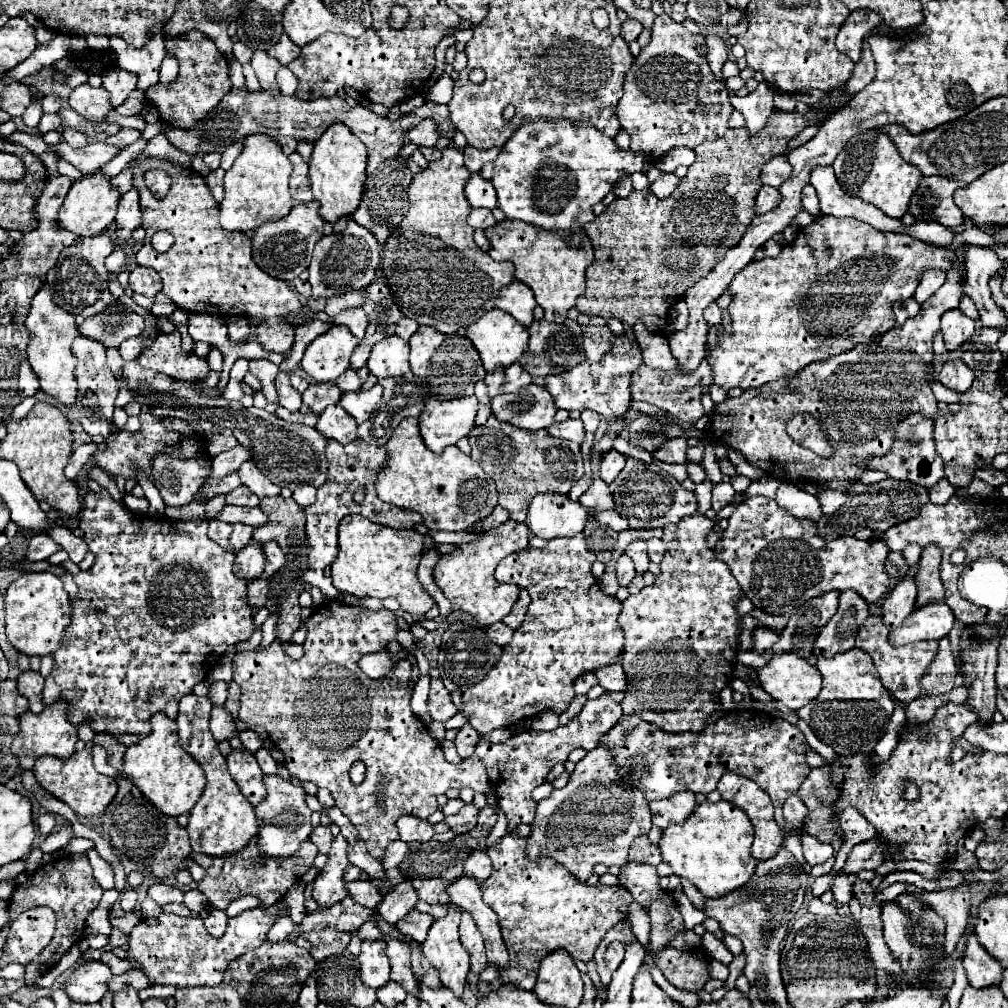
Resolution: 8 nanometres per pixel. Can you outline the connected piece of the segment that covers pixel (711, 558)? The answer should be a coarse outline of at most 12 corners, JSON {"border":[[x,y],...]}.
{"border":[[703,514],[665,526],[623,600],[623,714],[705,730],[735,678],[743,590]]}

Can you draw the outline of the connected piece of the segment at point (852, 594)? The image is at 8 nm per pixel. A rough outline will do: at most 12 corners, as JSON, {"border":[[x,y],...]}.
{"border":[[843,590],[837,612],[817,636],[815,654],[835,656],[855,646],[869,604]]}

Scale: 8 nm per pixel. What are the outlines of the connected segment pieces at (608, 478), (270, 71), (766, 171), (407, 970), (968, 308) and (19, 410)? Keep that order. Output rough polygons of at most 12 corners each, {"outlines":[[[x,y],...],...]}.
{"outlines":[[[617,450],[605,452],[599,462],[603,482],[613,482],[625,466]],[[255,50],[251,66],[267,92],[279,92],[275,74],[281,64]],[[785,154],[771,158],[761,182],[779,188],[791,176]],[[389,940],[391,980],[419,996],[419,982],[411,970],[411,946]],[[963,294],[959,310],[969,318],[979,320],[977,306]],[[25,398],[13,409],[8,420],[24,418],[37,401]]]}

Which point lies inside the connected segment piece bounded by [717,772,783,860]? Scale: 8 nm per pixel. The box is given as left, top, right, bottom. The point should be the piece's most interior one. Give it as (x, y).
(738, 790)

